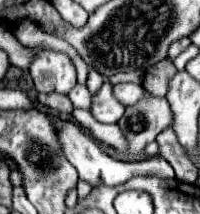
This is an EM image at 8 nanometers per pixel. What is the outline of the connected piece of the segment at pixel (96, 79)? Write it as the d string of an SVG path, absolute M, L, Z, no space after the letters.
M90 70L90 72L88 72L88 82L86 82L86 84L88 84L90 94L94 96L94 94L100 90L100 86L104 84L104 76L102 76L102 74L98 74L96 70Z

